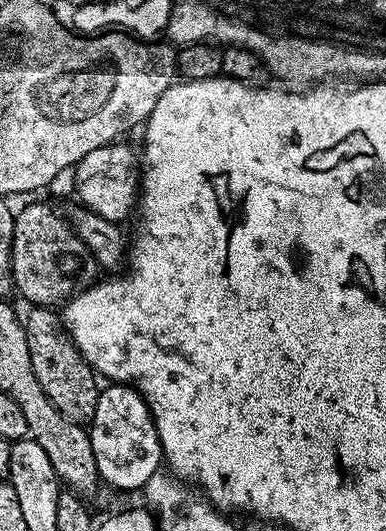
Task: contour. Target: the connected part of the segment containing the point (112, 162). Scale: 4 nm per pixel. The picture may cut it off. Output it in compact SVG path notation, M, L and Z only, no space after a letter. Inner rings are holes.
M123 141L106 143L101 149L93 149L93 153L85 153L85 157L75 164L74 175L75 191L79 194L76 196L84 207L117 224L122 224L130 215L132 218L139 198L141 171L137 166L136 152L134 155Z

